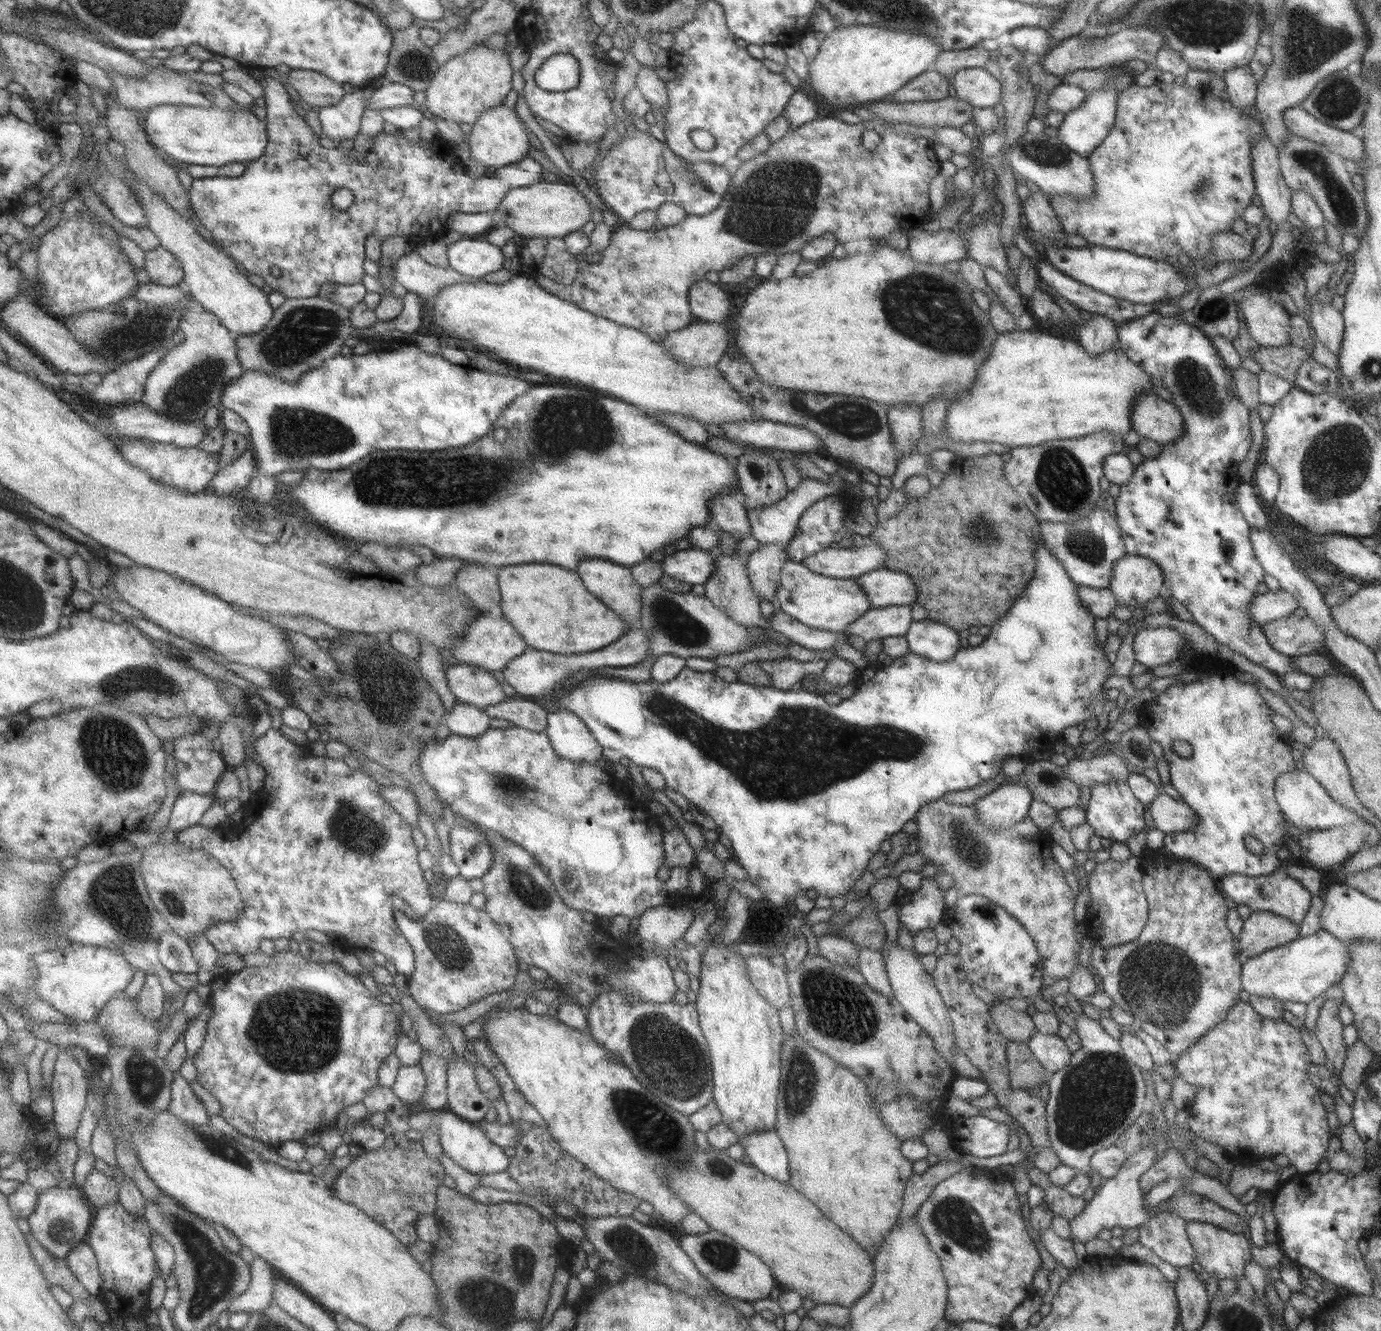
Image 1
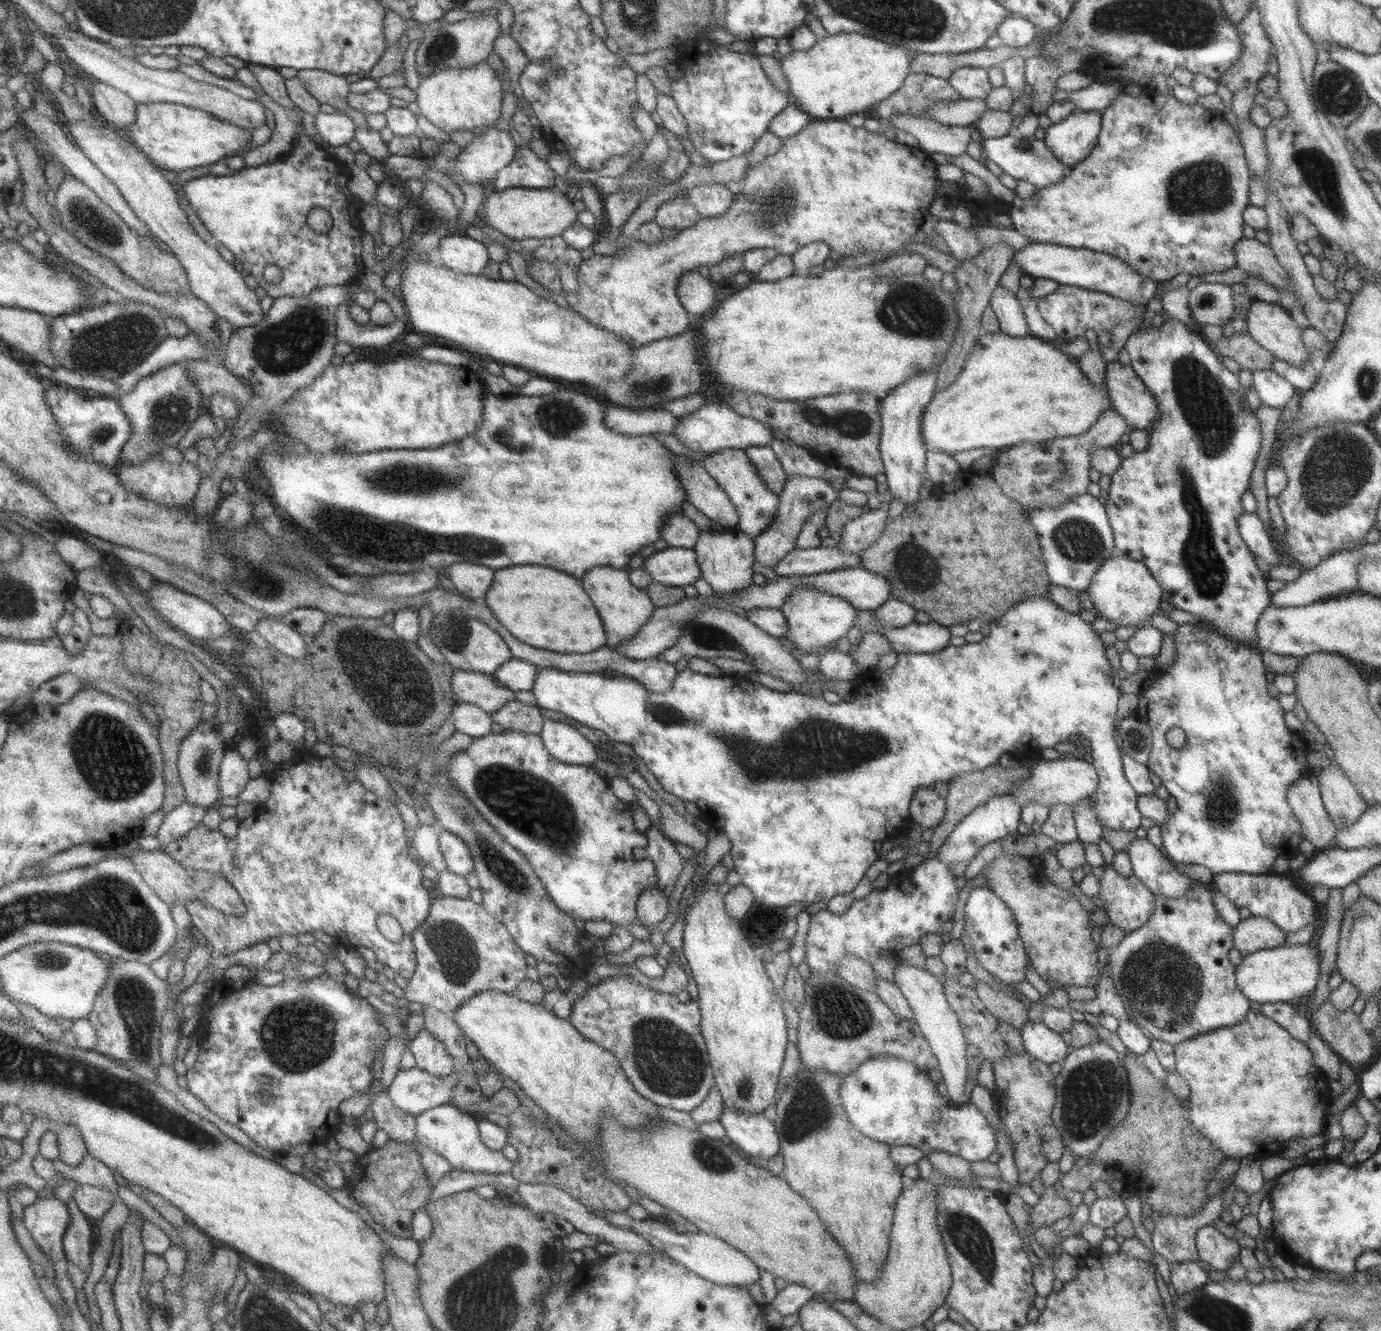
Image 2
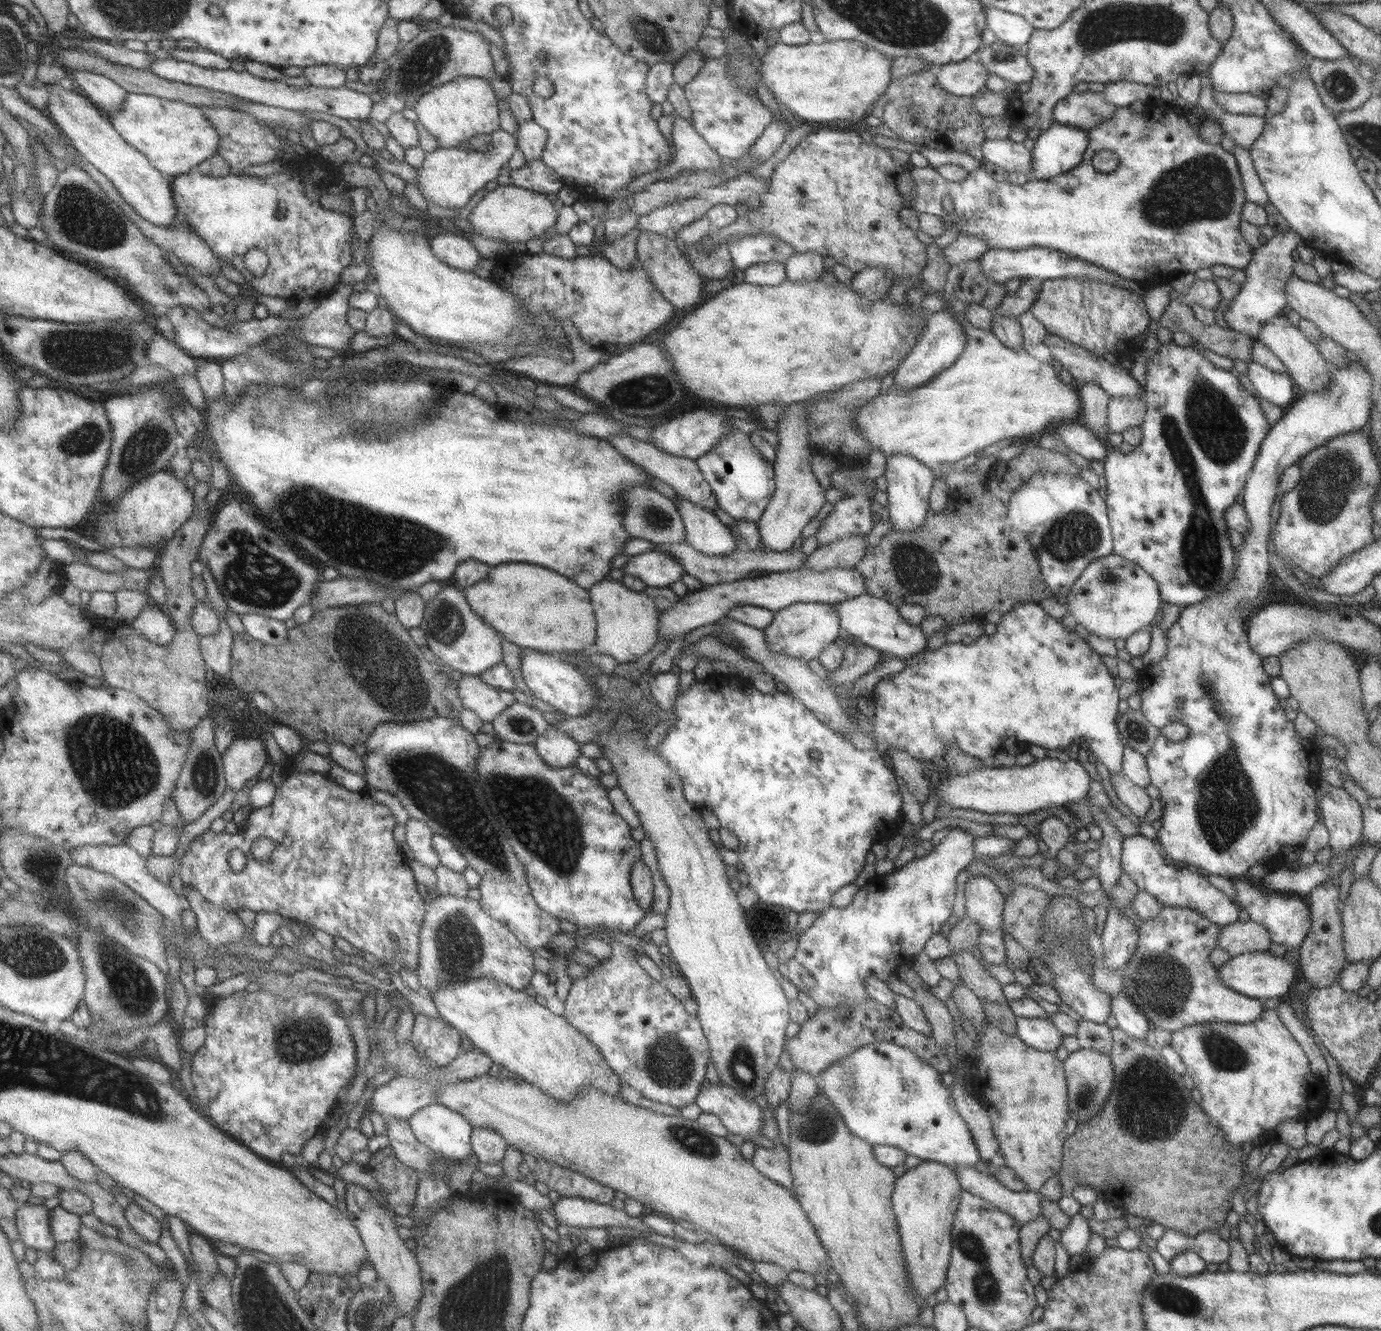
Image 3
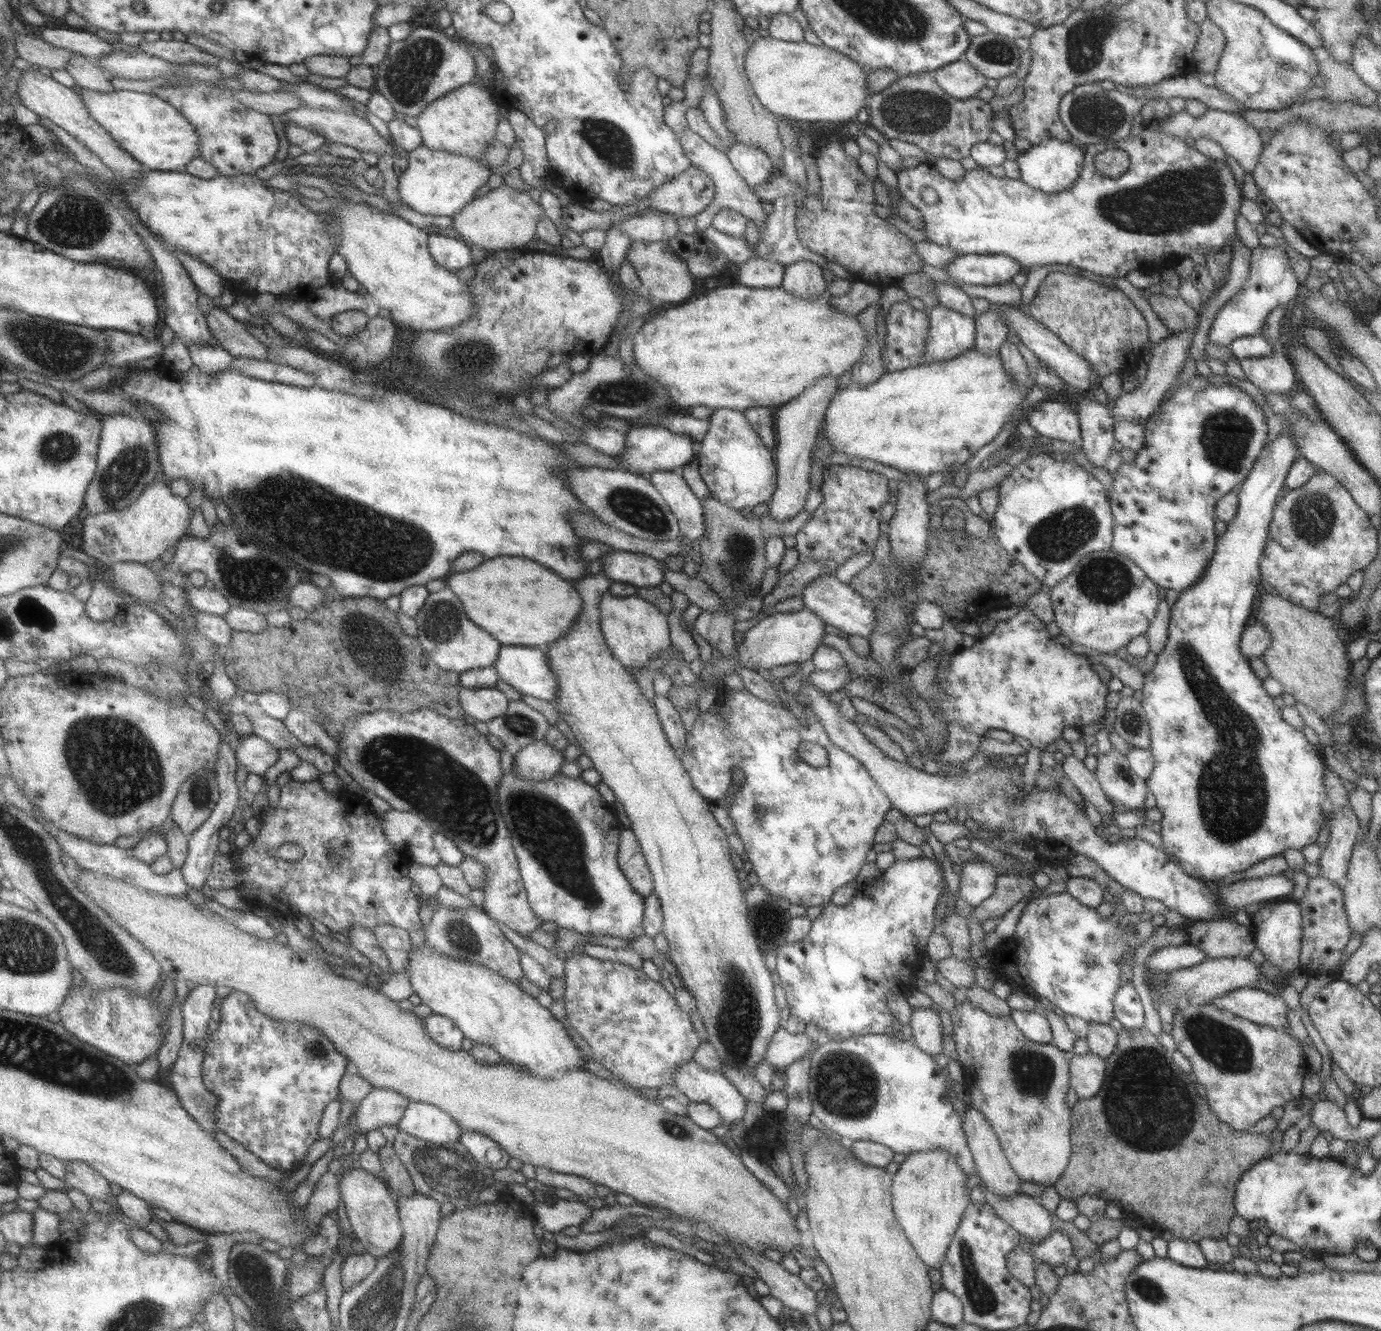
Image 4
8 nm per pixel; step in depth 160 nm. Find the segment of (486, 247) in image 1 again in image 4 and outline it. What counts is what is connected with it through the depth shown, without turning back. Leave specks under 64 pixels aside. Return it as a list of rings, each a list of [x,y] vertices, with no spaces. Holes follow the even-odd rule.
[[[432,234],[429,240],[430,251],[437,264],[456,271],[474,264],[473,252],[467,243],[451,236]]]

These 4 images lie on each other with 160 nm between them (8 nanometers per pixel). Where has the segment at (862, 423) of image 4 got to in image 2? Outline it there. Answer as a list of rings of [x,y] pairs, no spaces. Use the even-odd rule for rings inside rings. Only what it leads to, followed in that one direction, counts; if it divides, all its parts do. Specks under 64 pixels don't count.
[[[1001,331],[994,333],[982,332],[976,339],[976,343],[968,352],[965,362],[962,364],[962,370],[945,388],[934,391],[931,400],[925,405],[921,413],[920,435],[922,438],[924,450],[929,452],[946,452],[947,454],[955,454],[971,448],[991,448],[995,451],[1000,451],[1003,447],[1017,445],[1025,441],[1037,442],[1049,440],[1055,437],[1077,436],[1082,432],[1087,432],[1087,429],[1096,421],[1096,416],[1099,416],[1103,411],[1111,409],[1108,394],[1106,394],[1105,385],[1102,388],[1095,388],[1090,385],[1090,382],[1079,371],[1077,359],[1070,359],[1065,354],[1061,354],[1058,349],[1057,342],[1049,342],[1035,336],[1019,336],[1011,337],[1003,334]]]

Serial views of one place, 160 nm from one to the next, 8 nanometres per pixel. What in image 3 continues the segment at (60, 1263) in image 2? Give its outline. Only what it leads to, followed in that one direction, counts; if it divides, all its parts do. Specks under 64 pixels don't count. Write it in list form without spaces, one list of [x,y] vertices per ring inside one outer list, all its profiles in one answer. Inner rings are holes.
[[[21,1204],[18,1208],[16,1223],[20,1240],[28,1248],[52,1254],[57,1240],[53,1238],[50,1220],[52,1209],[45,1206]]]

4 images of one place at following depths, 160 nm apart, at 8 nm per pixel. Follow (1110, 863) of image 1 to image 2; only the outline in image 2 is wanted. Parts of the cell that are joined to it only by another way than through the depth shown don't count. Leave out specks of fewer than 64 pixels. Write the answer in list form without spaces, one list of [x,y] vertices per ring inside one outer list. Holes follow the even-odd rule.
[[[1103,865],[1102,868],[1104,871],[1098,882],[1100,884],[1098,898],[1104,903],[1100,908],[1106,910],[1110,923],[1125,930],[1126,934],[1138,929],[1151,916],[1155,906],[1155,895],[1146,886],[1143,886],[1135,875],[1123,878],[1113,870],[1111,865]]]

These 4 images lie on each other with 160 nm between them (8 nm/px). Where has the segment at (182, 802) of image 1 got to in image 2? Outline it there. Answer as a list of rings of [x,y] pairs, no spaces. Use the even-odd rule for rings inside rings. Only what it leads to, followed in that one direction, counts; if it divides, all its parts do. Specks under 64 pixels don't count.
[[[190,802],[175,808],[173,812],[166,815],[163,824],[156,830],[160,843],[165,847],[174,840],[187,836],[191,830],[203,822],[207,813],[208,808]]]

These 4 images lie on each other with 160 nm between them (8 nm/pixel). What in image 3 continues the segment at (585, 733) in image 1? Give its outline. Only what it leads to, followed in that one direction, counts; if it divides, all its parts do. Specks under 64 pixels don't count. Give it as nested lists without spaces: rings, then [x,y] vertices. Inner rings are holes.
[[[549,725],[548,730],[533,742],[536,753],[551,768],[563,768],[573,765],[580,755],[580,744],[563,732]]]

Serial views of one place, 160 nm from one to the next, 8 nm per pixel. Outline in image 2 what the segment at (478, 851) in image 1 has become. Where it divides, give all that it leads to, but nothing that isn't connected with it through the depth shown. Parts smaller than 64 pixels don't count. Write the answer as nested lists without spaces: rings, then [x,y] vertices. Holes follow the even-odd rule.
[[[440,830],[440,845],[451,872],[465,877],[474,872],[473,855],[464,840],[452,832]]]

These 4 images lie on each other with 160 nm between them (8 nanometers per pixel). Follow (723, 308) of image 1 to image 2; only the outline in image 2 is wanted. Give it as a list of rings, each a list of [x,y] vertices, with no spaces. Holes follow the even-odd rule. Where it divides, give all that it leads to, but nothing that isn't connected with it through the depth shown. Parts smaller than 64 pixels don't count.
[[[693,269],[678,276],[675,294],[682,308],[691,316],[703,314],[715,306],[713,290],[713,282],[707,277],[700,276],[697,270]]]

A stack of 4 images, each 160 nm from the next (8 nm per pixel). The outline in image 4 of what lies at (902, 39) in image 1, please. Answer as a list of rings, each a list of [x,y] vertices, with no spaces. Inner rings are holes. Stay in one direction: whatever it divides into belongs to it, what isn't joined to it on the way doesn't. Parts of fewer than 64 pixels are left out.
[[[770,35],[759,37],[744,52],[743,70],[750,82],[755,97],[765,110],[775,117],[785,117],[795,121],[821,125],[834,122],[855,121],[858,111],[866,108],[869,93],[864,83],[865,68],[847,58],[840,52],[827,47],[801,42],[785,42]]]

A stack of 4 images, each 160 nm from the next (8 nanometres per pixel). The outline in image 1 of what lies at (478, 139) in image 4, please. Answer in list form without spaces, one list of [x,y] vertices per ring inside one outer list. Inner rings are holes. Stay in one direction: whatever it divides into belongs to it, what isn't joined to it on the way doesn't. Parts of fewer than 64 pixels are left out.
[[[478,44],[439,69],[430,82],[429,90],[426,91],[423,108],[432,118],[473,126],[483,117],[483,112],[499,107],[509,90],[511,90],[511,66],[507,55],[503,54],[503,50]]]

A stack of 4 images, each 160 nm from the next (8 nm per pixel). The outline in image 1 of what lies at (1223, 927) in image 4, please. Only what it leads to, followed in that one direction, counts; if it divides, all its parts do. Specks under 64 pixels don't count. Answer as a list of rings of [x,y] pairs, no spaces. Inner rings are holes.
[[[1253,911],[1248,919],[1243,921],[1240,936],[1237,937],[1240,945],[1239,950],[1243,951],[1248,957],[1258,955],[1261,951],[1269,950],[1291,942],[1298,937],[1298,925],[1290,920],[1271,914],[1265,911]]]

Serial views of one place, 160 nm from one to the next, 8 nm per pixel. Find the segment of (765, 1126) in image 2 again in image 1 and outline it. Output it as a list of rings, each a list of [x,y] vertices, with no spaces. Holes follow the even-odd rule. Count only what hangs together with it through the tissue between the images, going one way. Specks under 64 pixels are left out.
[[[774,1130],[747,1134],[741,1137],[738,1143],[743,1147],[748,1164],[777,1182],[789,1182],[786,1150]]]

